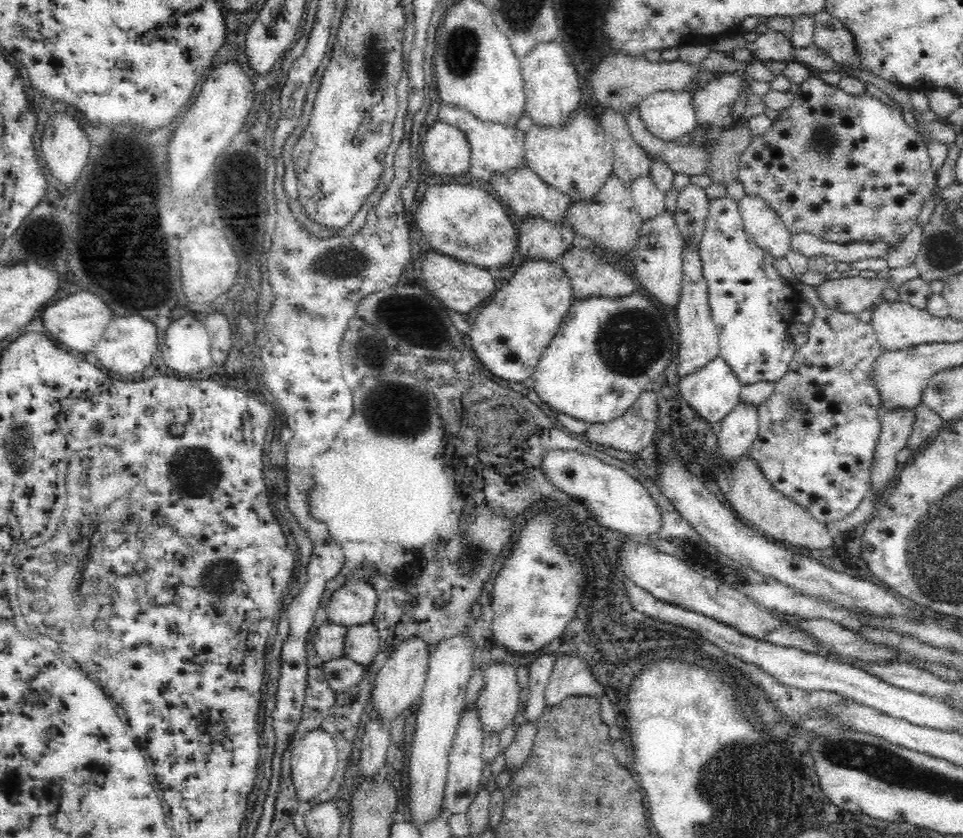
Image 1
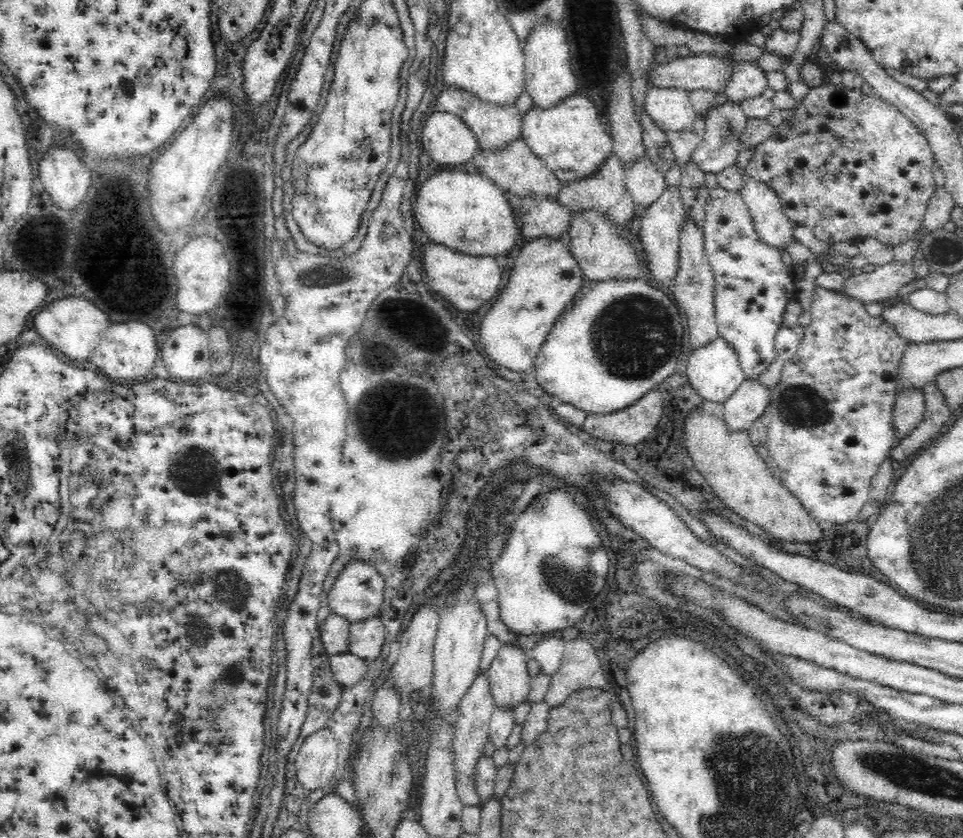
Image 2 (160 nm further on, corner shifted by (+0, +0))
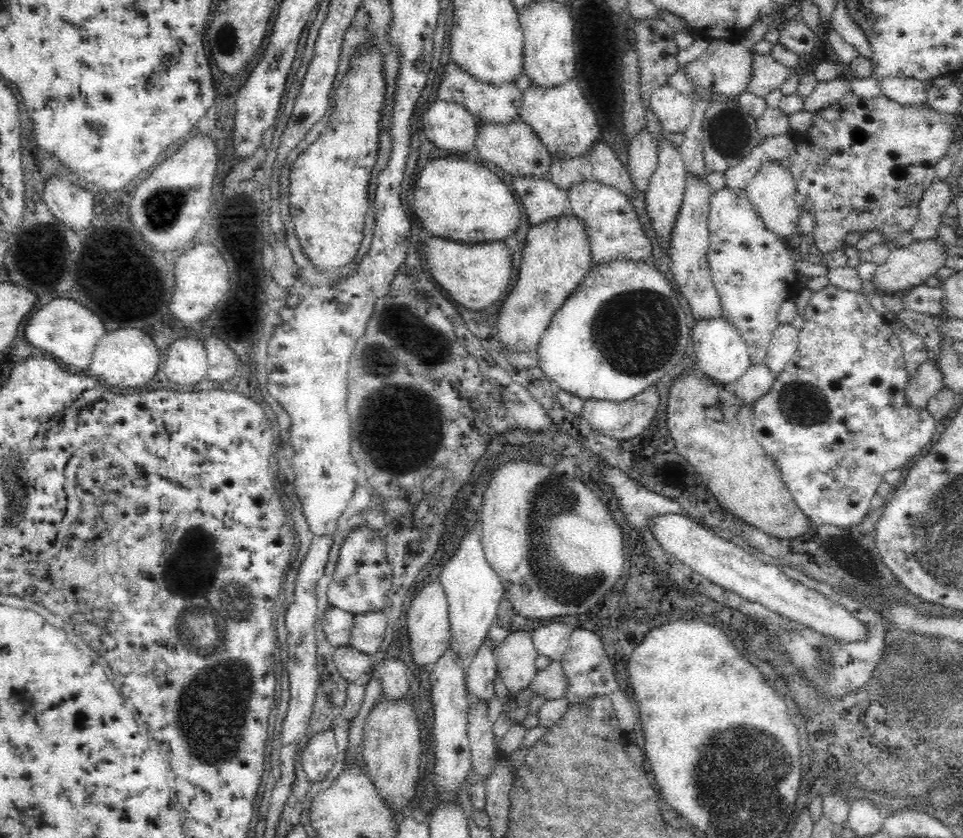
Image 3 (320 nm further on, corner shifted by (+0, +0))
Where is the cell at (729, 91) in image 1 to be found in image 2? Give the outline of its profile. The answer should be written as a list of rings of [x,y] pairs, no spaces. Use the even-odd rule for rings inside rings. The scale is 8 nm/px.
[[[750,59],[735,62],[723,92],[729,101],[740,104],[746,98],[761,95],[768,86],[767,72],[757,60]]]

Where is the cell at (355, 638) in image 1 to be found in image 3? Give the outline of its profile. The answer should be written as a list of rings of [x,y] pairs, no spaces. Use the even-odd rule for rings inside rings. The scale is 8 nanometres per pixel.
[[[383,611],[355,614],[349,645],[366,654],[376,654],[384,640],[386,632],[386,616]]]

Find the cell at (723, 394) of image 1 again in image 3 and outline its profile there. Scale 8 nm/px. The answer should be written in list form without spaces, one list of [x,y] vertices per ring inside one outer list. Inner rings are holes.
[[[723,312],[711,318],[696,317],[694,321],[691,332],[695,355],[698,358],[695,368],[708,379],[726,386],[743,376],[746,368],[750,366],[751,360],[746,341],[741,337],[736,325]]]

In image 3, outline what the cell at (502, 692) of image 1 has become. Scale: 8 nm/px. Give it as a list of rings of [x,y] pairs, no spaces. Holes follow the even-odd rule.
[[[526,628],[510,631],[497,647],[493,647],[493,651],[497,670],[508,691],[515,695],[534,681],[539,652],[535,649],[531,632]]]

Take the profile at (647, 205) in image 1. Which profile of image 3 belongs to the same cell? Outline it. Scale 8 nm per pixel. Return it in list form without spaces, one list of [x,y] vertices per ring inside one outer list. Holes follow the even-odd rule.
[[[641,128],[629,141],[628,166],[631,182],[637,190],[645,192],[648,188],[650,176],[656,168],[657,141],[648,132],[647,128]]]

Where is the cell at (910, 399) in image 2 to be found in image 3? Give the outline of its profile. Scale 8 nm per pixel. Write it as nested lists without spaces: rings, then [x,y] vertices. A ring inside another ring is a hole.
[[[931,354],[916,368],[906,386],[908,405],[918,411],[926,409],[930,398],[936,396],[944,386],[944,375],[936,363],[935,355]]]

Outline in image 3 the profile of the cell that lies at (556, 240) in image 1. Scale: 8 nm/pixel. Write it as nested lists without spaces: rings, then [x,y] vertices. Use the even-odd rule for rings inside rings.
[[[516,176],[513,178],[513,188],[525,206],[530,226],[569,211],[567,191],[554,185],[549,177]]]

